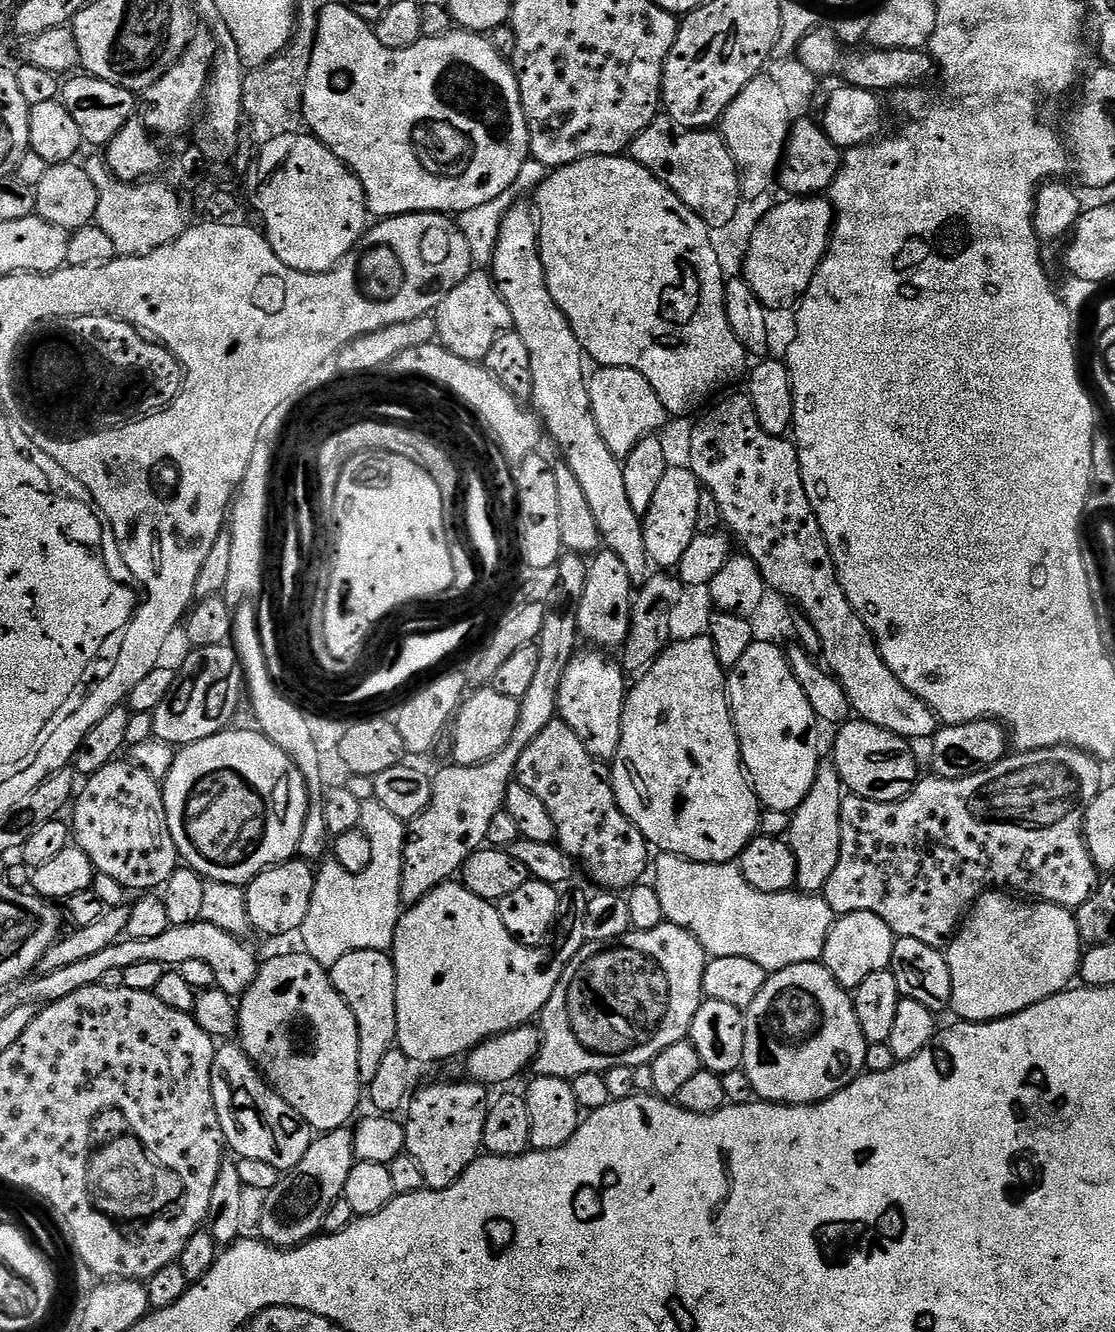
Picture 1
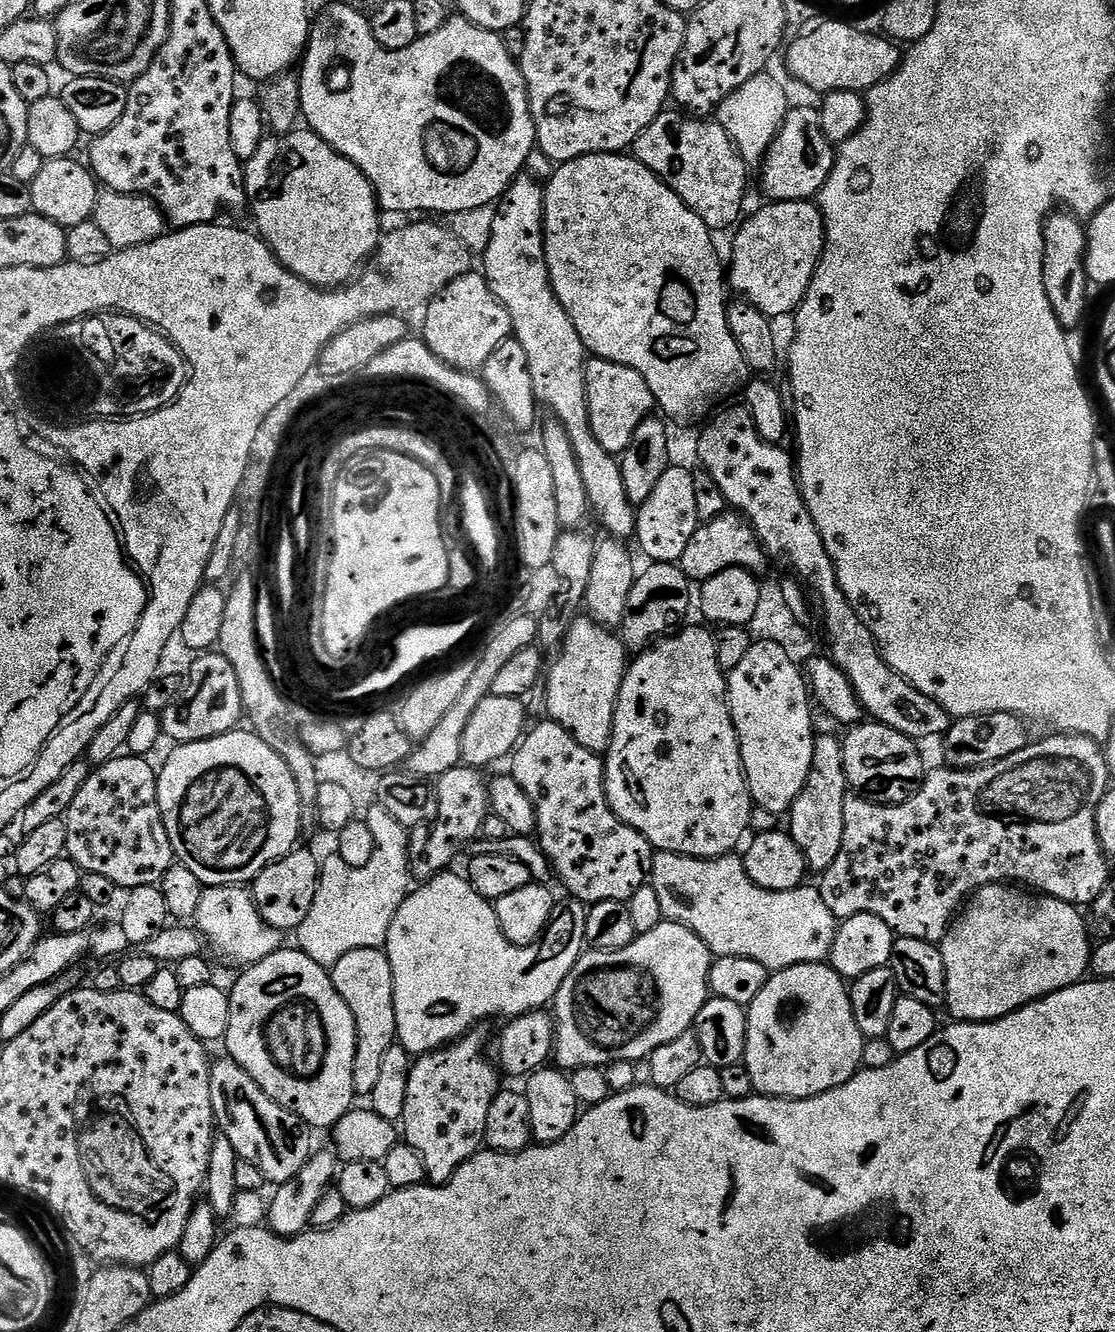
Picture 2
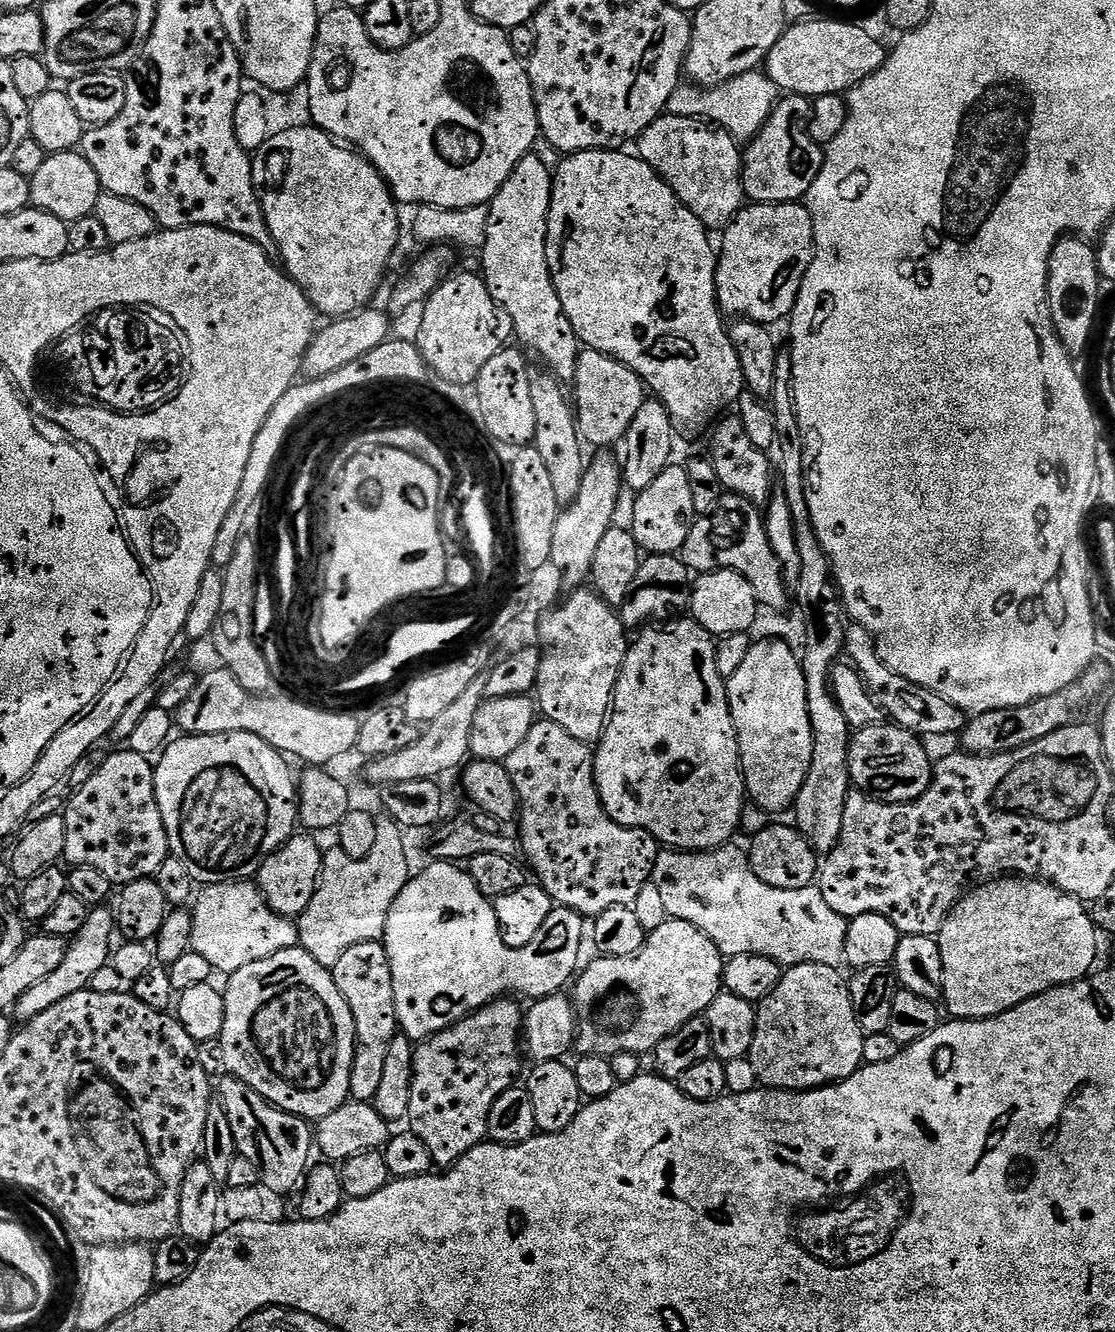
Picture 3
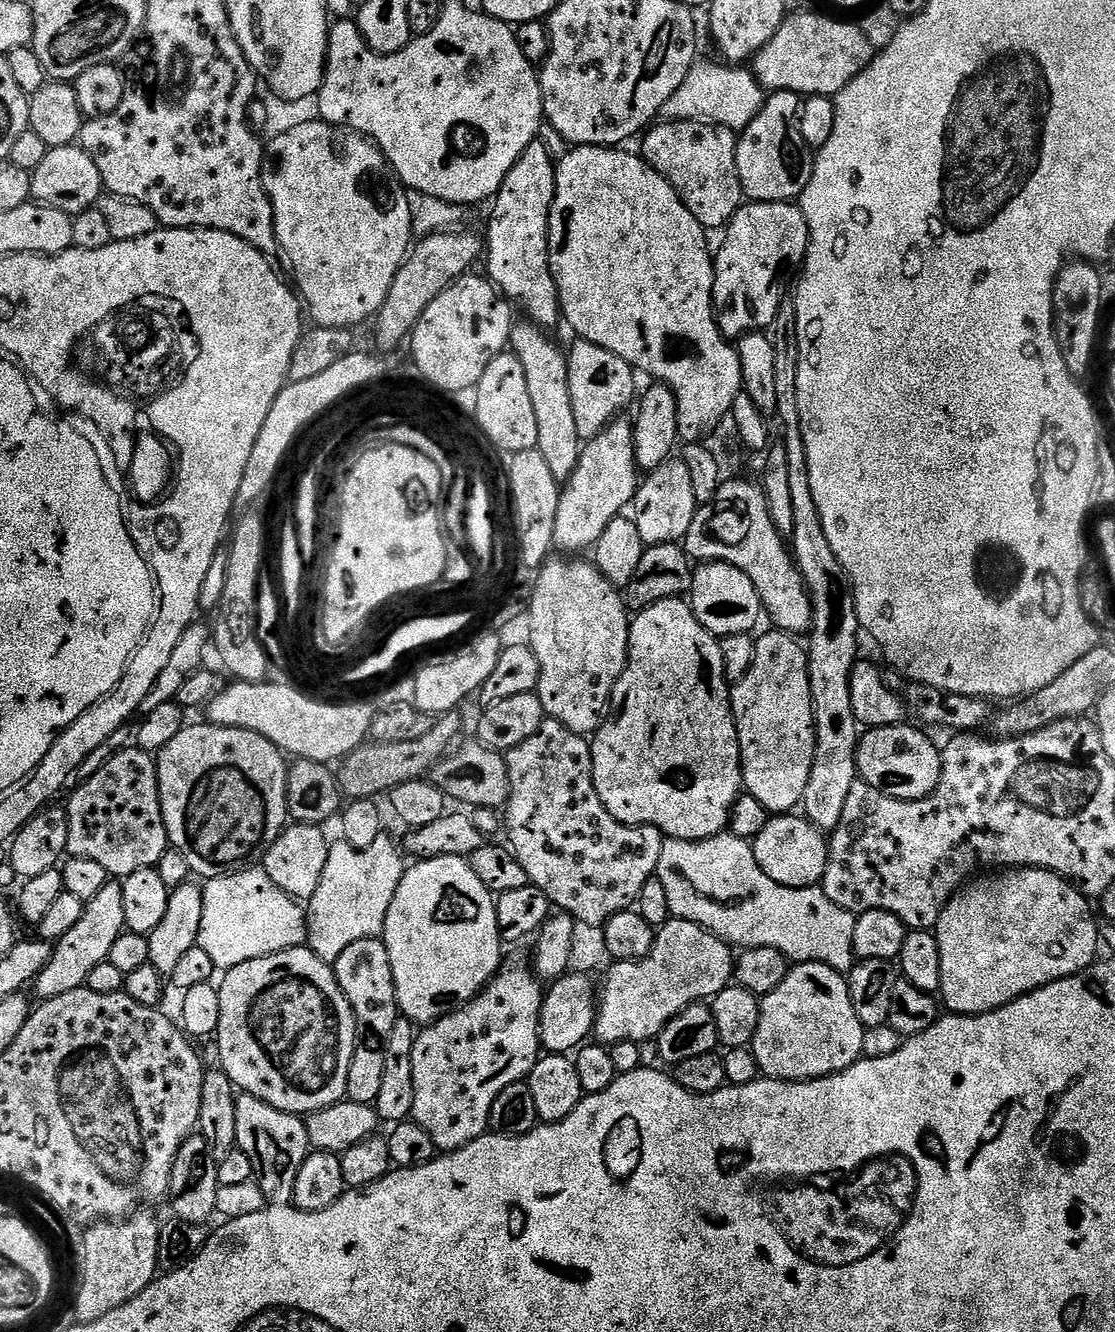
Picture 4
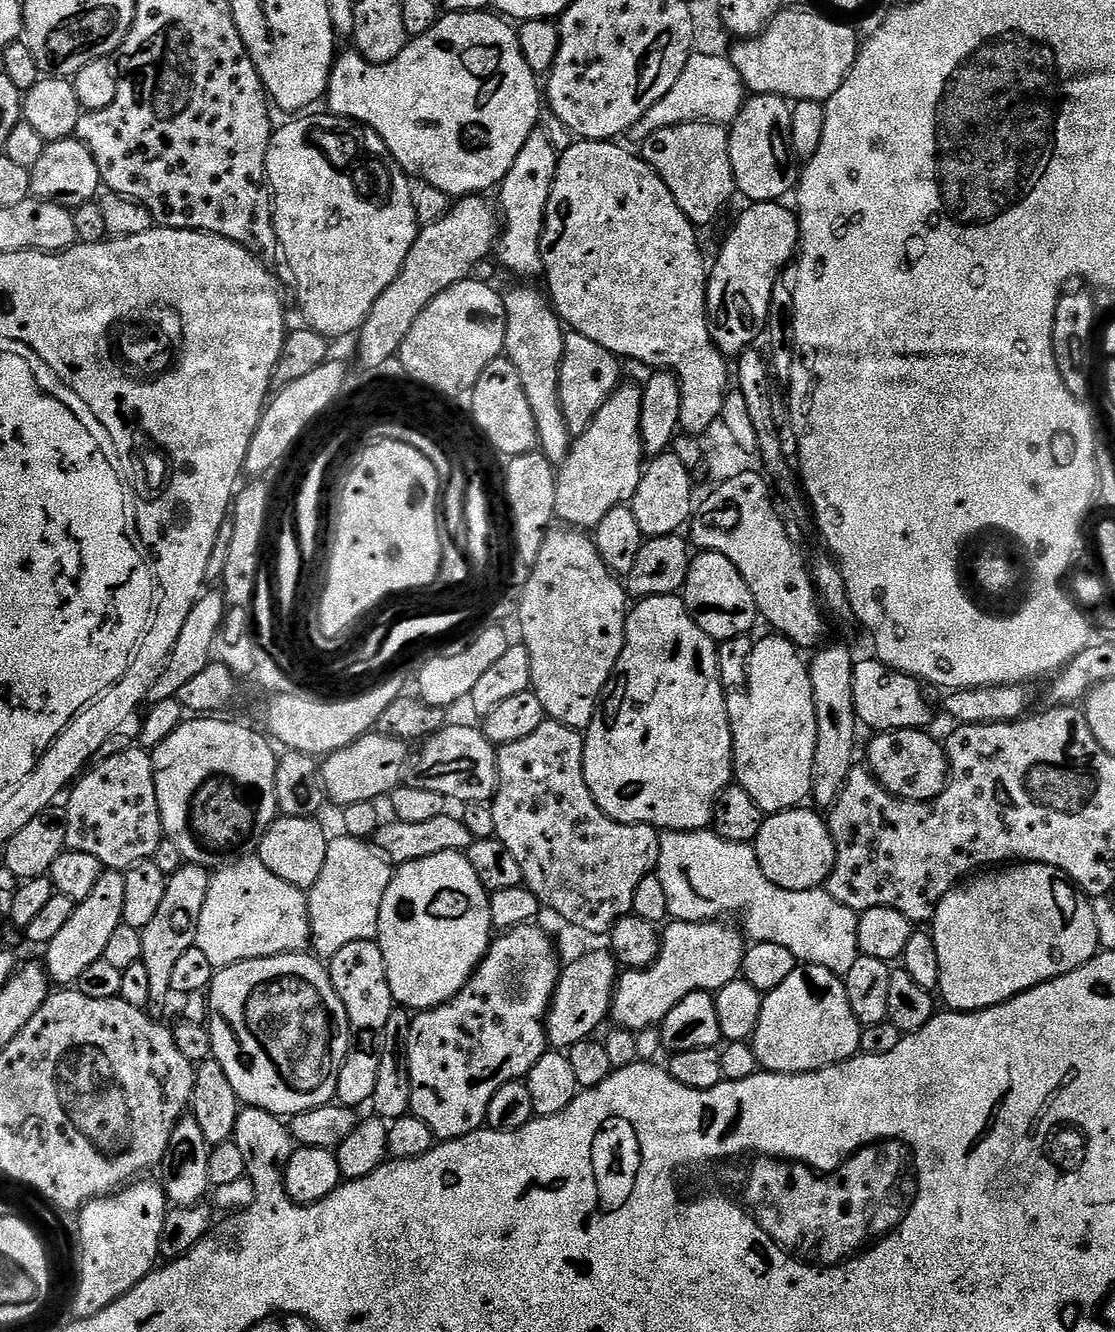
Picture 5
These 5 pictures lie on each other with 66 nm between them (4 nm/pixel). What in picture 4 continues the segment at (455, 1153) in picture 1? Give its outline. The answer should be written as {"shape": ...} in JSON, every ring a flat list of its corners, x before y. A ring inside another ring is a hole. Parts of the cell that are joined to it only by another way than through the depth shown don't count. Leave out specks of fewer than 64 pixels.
{"shape":[[505,959,500,971,469,1004,415,1033,411,1119,430,1134,441,1153,458,1150,485,1135,494,1098,506,1086,529,1076,542,1055,540,1007,545,989,540,988,537,973,528,968]]}

